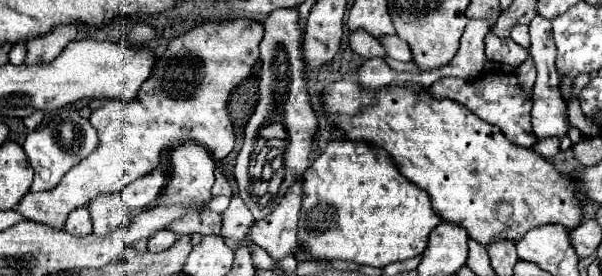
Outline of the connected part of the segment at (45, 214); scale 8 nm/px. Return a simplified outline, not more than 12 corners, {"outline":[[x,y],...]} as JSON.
{"outline":[[257,21],[171,39],[135,101],[91,113],[99,145],[17,211],[71,209],[193,141],[225,159],[229,95],[259,59]]}

